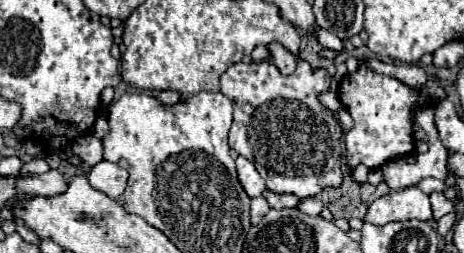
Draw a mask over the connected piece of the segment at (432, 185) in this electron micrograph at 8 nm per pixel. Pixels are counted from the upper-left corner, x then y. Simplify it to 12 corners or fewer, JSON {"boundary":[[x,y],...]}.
{"boundary":[[423,179],[419,183],[421,191],[433,193],[433,191],[445,191],[447,185],[443,181]]}

